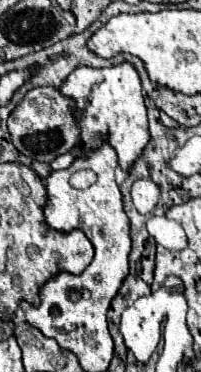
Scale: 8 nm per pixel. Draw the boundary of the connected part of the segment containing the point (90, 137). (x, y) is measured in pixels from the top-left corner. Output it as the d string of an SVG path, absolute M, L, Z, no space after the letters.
M121 63L109 69L93 69L93 67L77 67L67 81L59 87L65 97L71 97L79 107L75 111L77 125L81 129L79 145L75 147L77 155L91 153L107 141L119 155L119 165L123 171L131 171L131 165L139 159L145 145L149 143L149 129L147 129L147 109L143 103L141 81L131 63Z

